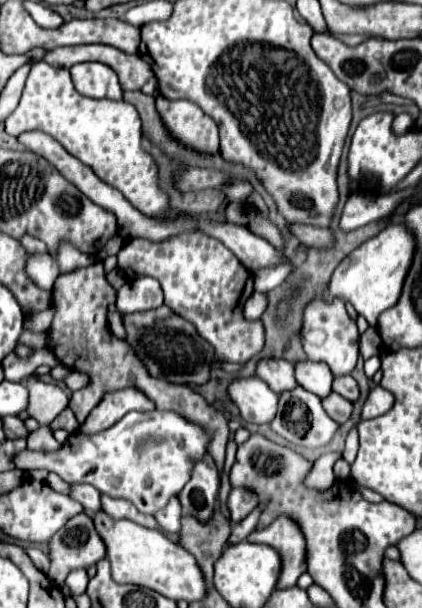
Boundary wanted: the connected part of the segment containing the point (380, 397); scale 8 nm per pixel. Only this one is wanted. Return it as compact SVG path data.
M381 386L371 388L365 404L363 404L362 416L364 419L372 419L389 411L393 406L393 394L383 390Z

